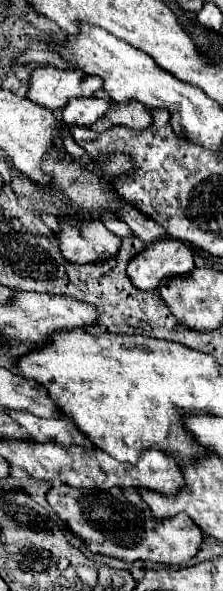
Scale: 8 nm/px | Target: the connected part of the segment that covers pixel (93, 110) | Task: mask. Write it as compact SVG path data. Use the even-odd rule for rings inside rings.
M84 98L84 100L70 100L64 110L64 122L68 126L90 126L96 120L100 120L108 108L112 106L112 100L102 100L102 98Z

